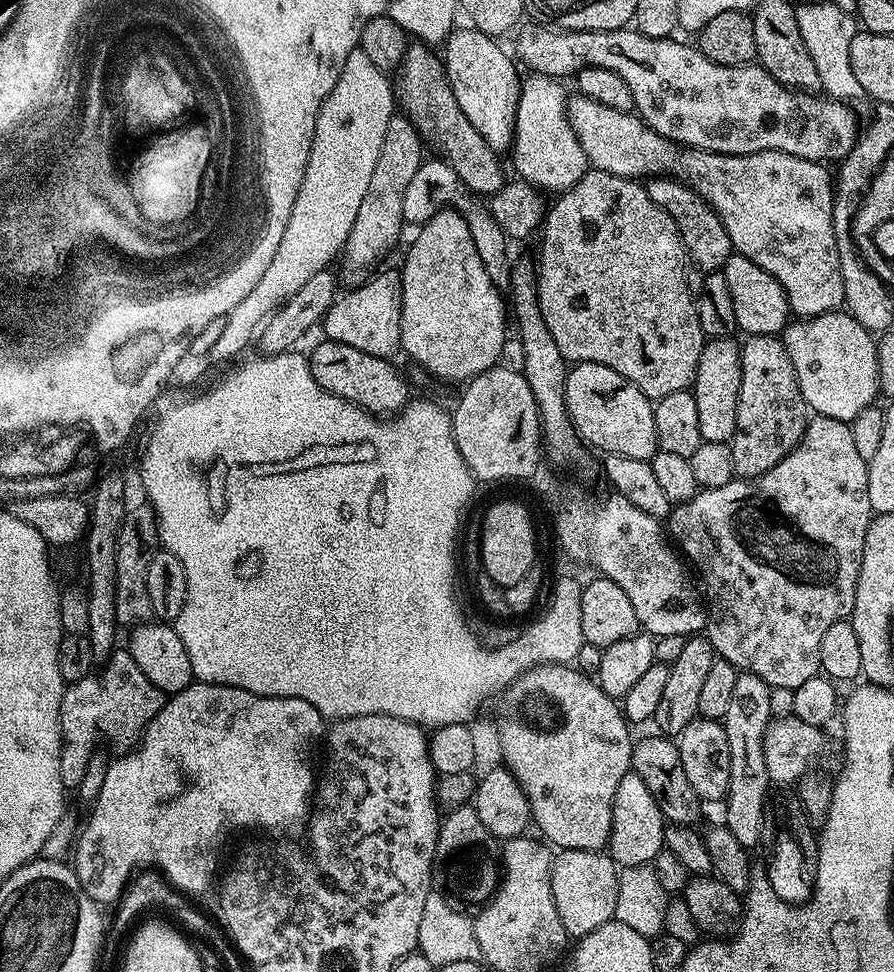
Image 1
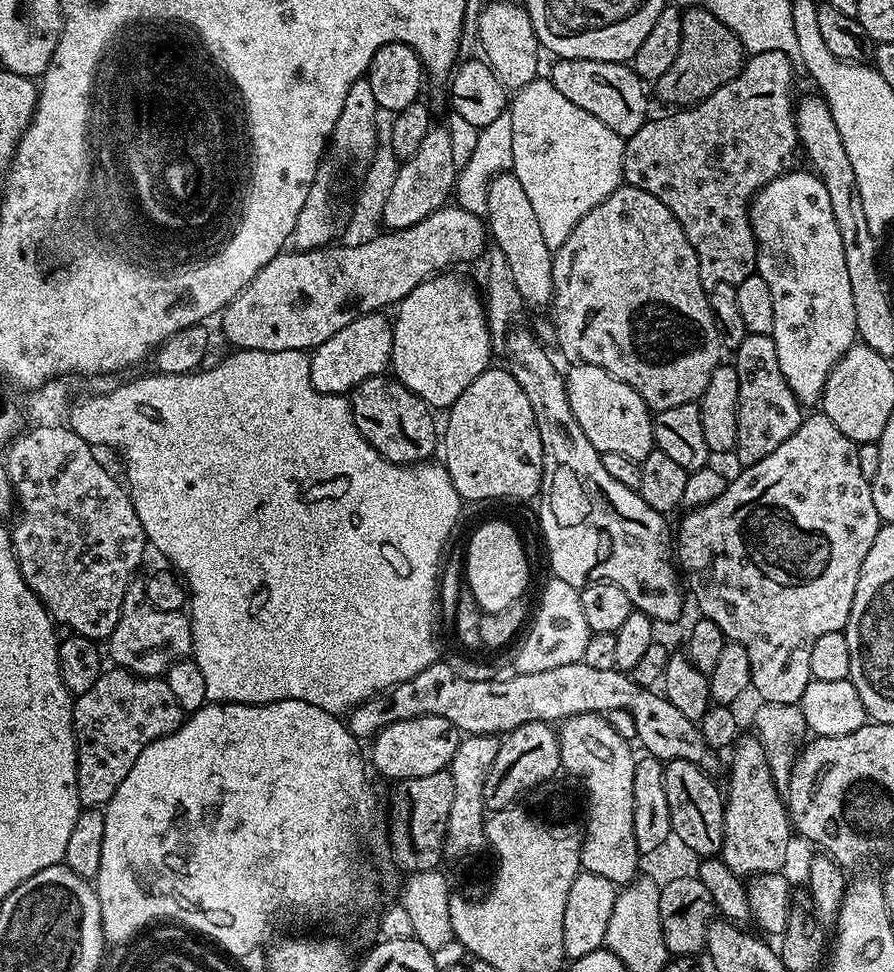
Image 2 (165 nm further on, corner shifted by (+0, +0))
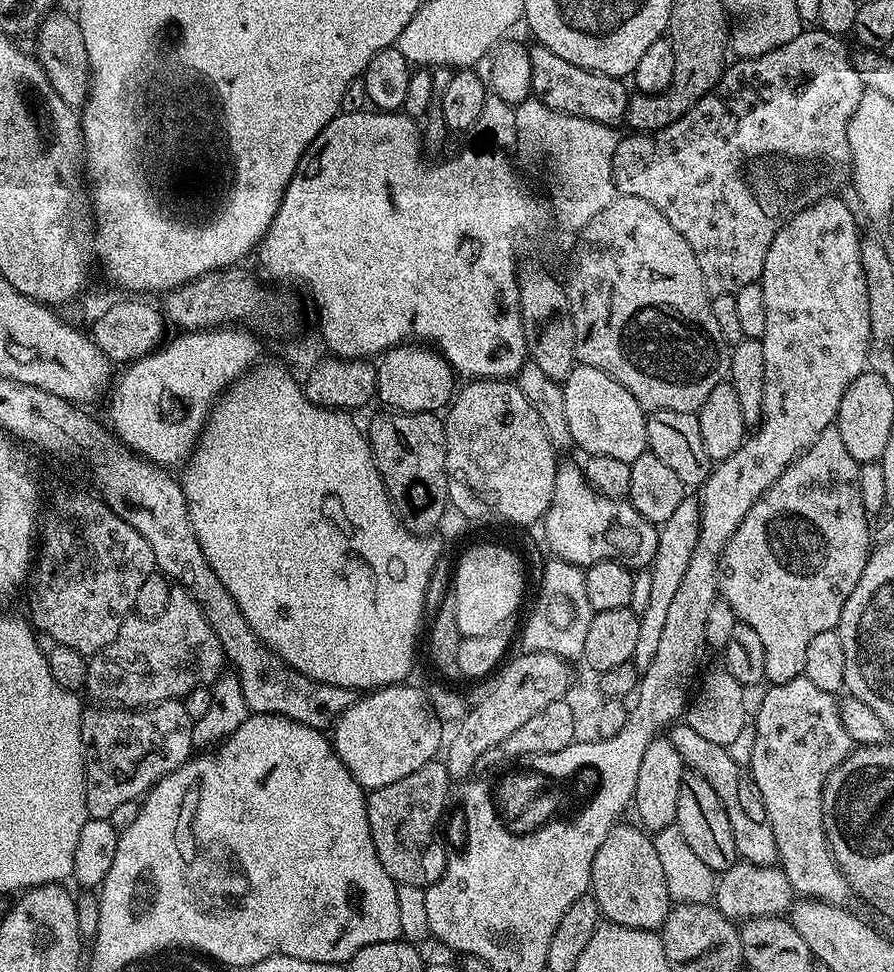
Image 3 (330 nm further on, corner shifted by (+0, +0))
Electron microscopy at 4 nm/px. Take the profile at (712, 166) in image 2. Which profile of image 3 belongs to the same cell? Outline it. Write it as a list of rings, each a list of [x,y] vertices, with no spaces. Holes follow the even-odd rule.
[[[819,26],[813,27],[813,32],[802,30],[798,38],[786,42],[786,46],[770,50],[758,58],[737,59],[732,62],[736,64],[729,63],[712,91],[707,92],[690,110],[686,110],[686,114],[682,114],[678,122],[670,122],[670,126],[657,132],[628,134],[628,137],[624,136],[618,140],[613,158],[613,182],[616,184],[617,193],[621,196],[642,198],[645,202],[650,202],[650,206],[658,206],[658,210],[662,210],[666,222],[670,222],[670,226],[674,226],[674,230],[678,230],[678,234],[682,234],[682,238],[690,242],[690,250],[694,250],[694,258],[698,258],[698,266],[702,270],[702,278],[706,282],[709,296],[735,294],[738,290],[742,290],[742,286],[750,286],[759,281],[762,270],[766,266],[766,250],[770,250],[770,242],[762,242],[760,226],[774,226],[774,224],[762,224],[762,220],[768,214],[768,210],[776,212],[774,202],[766,204],[760,202],[760,198],[762,200],[792,198],[792,202],[800,198],[803,207],[815,203],[816,194],[820,194],[820,200],[824,200],[827,195],[832,194],[828,186],[832,186],[842,178],[846,170],[846,160],[852,160],[848,123],[854,110],[858,110],[858,102],[862,102],[866,89],[862,78],[858,76],[858,70],[854,70],[852,65],[852,52],[844,43],[841,37],[822,31]]]

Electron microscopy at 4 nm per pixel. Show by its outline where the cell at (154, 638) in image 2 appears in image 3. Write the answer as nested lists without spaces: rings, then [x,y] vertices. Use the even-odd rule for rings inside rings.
[[[173,590],[166,610],[162,610],[158,618],[148,620],[145,616],[135,614],[125,617],[117,637],[89,659],[84,688],[96,699],[93,701],[97,705],[129,710],[148,710],[152,705],[161,704],[167,700],[179,701],[195,688],[215,684],[225,671],[224,664],[226,668],[224,643],[220,641],[216,631],[208,627],[204,609],[188,592]]]

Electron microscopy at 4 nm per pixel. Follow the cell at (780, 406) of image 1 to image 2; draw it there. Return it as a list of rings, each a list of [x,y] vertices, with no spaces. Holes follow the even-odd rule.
[[[771,335],[745,336],[742,346],[735,348],[734,356],[738,374],[738,438],[734,457],[740,466],[747,466],[774,454],[774,450],[798,430],[802,406],[794,398],[794,390],[790,390],[778,366],[778,354]]]

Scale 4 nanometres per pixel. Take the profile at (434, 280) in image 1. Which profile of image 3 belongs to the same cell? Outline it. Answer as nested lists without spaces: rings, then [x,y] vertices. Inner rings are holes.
[[[409,342],[399,344],[397,348],[390,349],[383,353],[375,365],[376,370],[376,396],[385,405],[388,410],[397,412],[434,412],[439,413],[447,409],[454,393],[457,391],[458,381],[457,373],[453,372],[452,367],[446,362],[446,358],[440,355],[437,349],[431,346],[425,346],[420,342]]]

